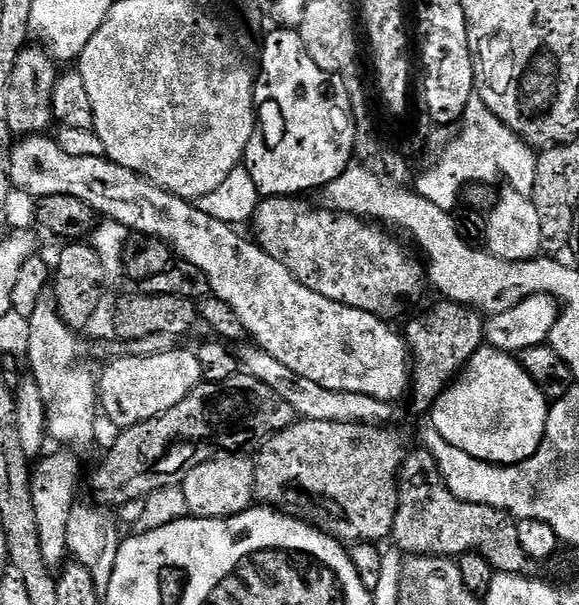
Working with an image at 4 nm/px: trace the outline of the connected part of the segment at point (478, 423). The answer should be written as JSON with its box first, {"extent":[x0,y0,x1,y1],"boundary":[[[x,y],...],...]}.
{"extent":[432,346,548,465],"boundary":[[[491,346],[477,350],[465,370],[433,403],[432,429],[470,456],[494,465],[514,465],[532,457],[548,429],[548,399],[524,372],[521,361]]]}

